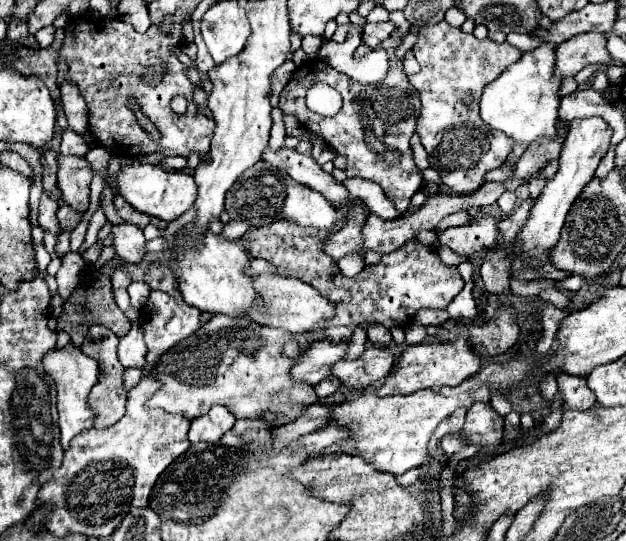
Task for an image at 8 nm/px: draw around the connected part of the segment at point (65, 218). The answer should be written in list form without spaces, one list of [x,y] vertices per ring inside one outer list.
[[[64,202],[58,208],[58,220],[60,220],[60,232],[72,230],[82,220],[82,212],[76,212],[74,208],[68,208],[68,204]]]

